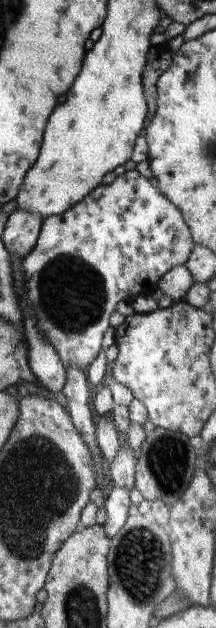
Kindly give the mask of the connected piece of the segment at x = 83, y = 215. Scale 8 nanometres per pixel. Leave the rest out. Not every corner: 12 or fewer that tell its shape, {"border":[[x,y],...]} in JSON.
{"border":[[138,171],[43,220],[25,297],[65,368],[194,242]]}

